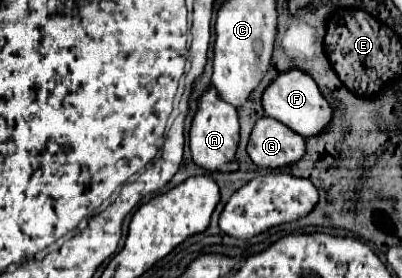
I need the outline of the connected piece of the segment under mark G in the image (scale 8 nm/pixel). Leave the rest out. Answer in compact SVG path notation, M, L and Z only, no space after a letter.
M263 117L255 123L247 153L255 165L279 169L297 163L305 155L305 139L277 119Z

